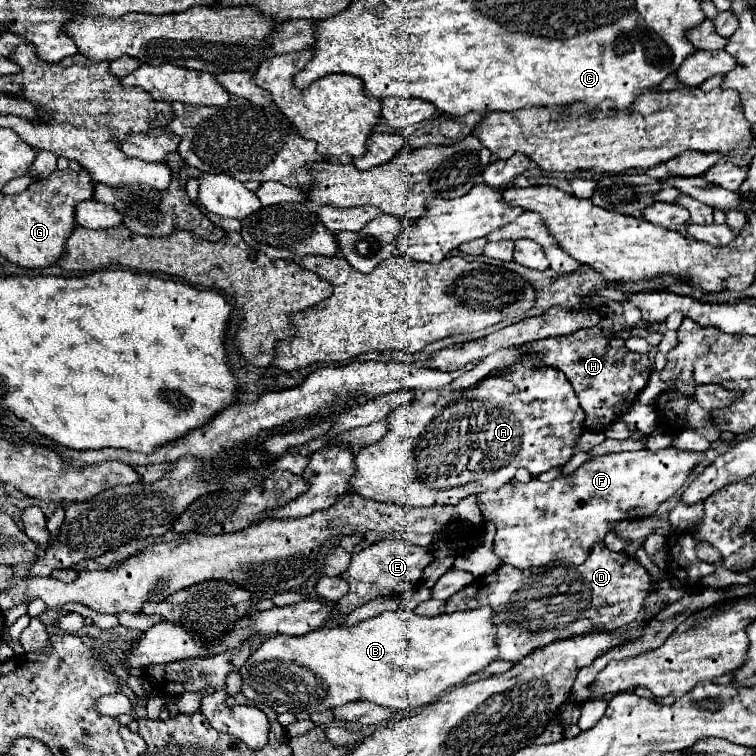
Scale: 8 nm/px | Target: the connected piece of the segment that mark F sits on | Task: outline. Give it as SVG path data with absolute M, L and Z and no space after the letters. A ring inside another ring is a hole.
M648 448L644 450L638 450L638 452L614 452L614 454L604 454L604 456L594 456L590 458L588 462L584 462L576 472L568 474L568 476L558 476L556 480L552 482L540 482L540 480L530 480L528 484L522 484L522 482L508 482L504 484L502 488L498 490L486 490L486 492L480 492L476 494L478 502L480 502L480 512L482 512L482 520L484 522L492 522L496 526L496 536L494 536L494 554L502 560L502 564L512 564L520 570L526 570L526 568L538 568L538 566L546 566L548 562L554 562L554 560L564 560L564 562L570 562L570 564L582 564L586 560L586 556L590 556L592 552L592 546L602 542L604 536L612 530L612 524L614 522L620 522L620 520L628 520L628 518L648 518L656 512L656 508L668 500L670 496L674 496L676 490L680 490L684 486L684 482L688 480L688 474L690 470L704 458L702 452L684 452L684 450L676 450L676 448L664 448L664 450L658 450L658 452L652 452Z

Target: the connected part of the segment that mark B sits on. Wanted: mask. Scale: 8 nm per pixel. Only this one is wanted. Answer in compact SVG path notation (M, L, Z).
M482 606L468 612L452 612L438 616L418 616L408 610L382 612L354 626L326 626L304 636L276 634L266 638L258 650L240 668L242 694L248 700L270 704L276 714L282 712L324 712L336 706L368 700L390 710L414 710L430 704L448 688L462 684L466 676L478 672L496 660L496 626L492 624L492 608Z

